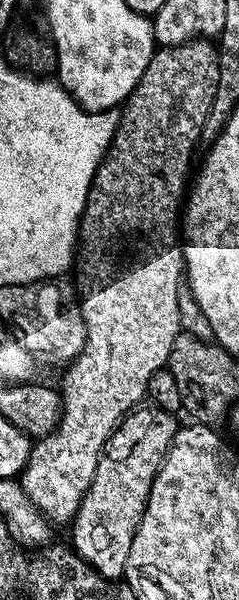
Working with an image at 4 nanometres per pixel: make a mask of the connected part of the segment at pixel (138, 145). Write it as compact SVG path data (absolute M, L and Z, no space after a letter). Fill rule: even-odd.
M199 38L192 43L181 43L178 47L154 50L147 69L143 69L143 77L139 77L139 85L135 85L120 108L109 150L101 159L87 193L75 248L75 286L81 301L87 337L77 358L64 368L65 380L59 383L61 419L52 433L30 446L29 460L19 476L21 487L33 506L53 525L68 524L75 518L87 489L93 483L105 443L122 419L146 398L147 381L151 381L156 371L168 364L171 345L175 345L175 337L183 331L181 291L183 295L185 261L182 248L178 244L176 247L169 243L135 260L130 267L116 267L109 250L120 235L142 235L149 247L156 245L157 235L165 239L178 238L179 212L187 195L187 180L194 166L193 150L197 142L202 142L205 122L213 108L219 86L219 55L215 47L213 52L209 43L212 42Z

